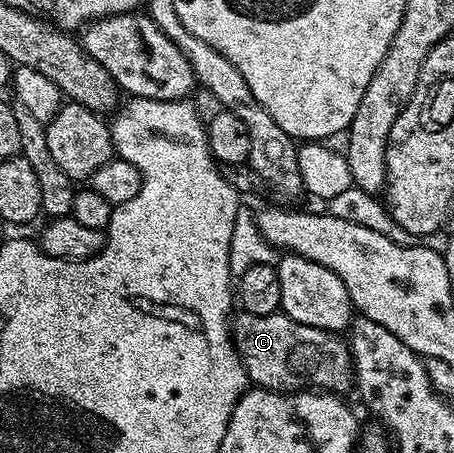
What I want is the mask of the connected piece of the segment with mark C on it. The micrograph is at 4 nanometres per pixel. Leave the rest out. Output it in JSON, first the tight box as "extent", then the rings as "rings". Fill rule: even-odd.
{"extent":[231,311,355,393],"rings":[[[246,311],[234,314],[231,319],[231,334],[233,337],[233,344],[235,349],[239,353],[239,357],[243,361],[245,366],[245,372],[249,375],[250,384],[256,385],[258,388],[266,391],[285,391],[286,389],[320,389],[325,393],[345,393],[345,390],[352,388],[355,383],[355,376],[353,374],[353,354],[349,352],[349,344],[340,334],[332,331],[324,331],[318,327],[312,327],[311,325],[303,325],[299,321],[292,319],[290,315],[284,313],[278,313],[276,315],[252,315]]]}

